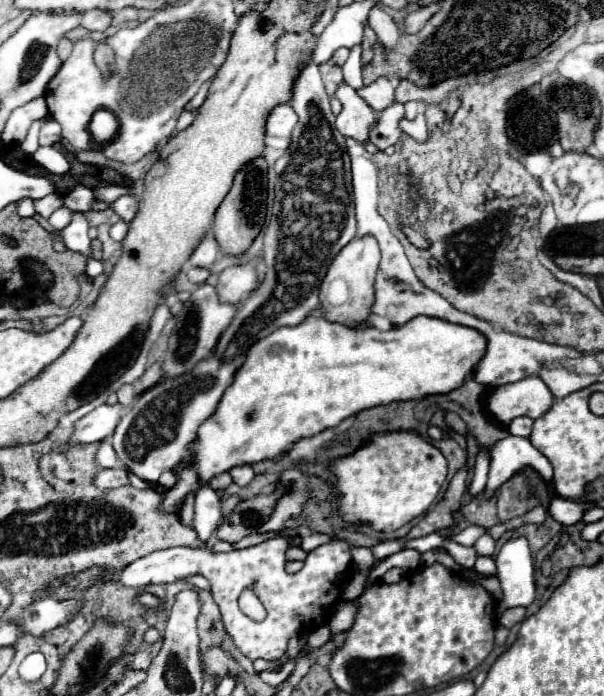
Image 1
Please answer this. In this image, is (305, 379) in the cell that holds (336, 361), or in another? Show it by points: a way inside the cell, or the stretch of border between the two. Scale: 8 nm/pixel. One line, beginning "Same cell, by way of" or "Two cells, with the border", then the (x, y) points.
Same cell, by way of (329, 361)

